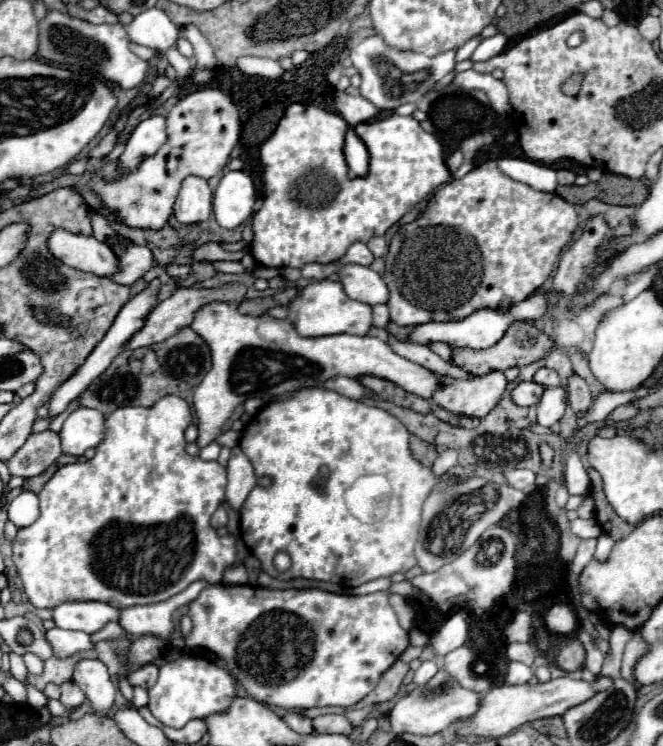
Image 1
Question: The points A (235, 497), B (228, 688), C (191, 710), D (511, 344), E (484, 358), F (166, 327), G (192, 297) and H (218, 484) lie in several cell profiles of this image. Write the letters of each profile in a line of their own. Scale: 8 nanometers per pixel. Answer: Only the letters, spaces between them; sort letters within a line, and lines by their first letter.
A
B C
D E
F G
H

